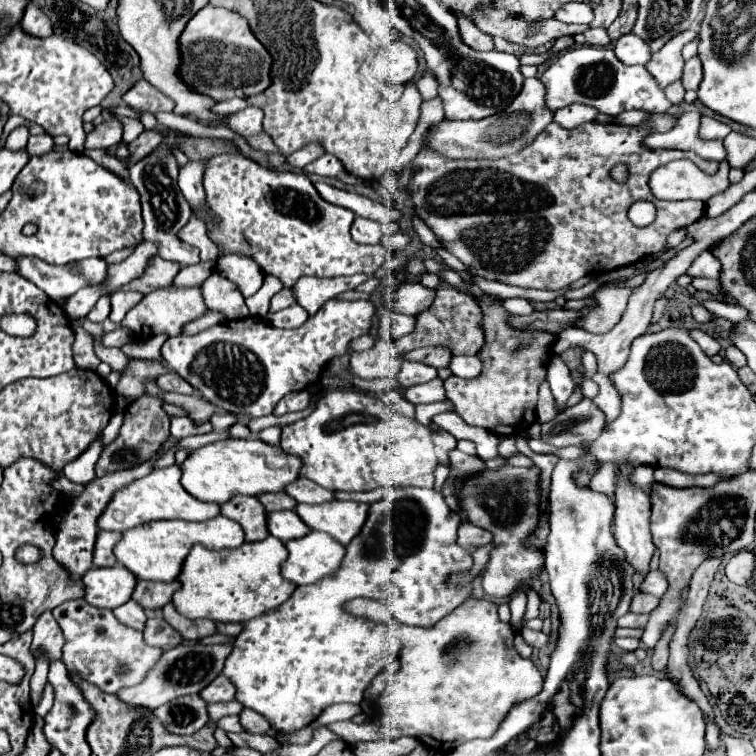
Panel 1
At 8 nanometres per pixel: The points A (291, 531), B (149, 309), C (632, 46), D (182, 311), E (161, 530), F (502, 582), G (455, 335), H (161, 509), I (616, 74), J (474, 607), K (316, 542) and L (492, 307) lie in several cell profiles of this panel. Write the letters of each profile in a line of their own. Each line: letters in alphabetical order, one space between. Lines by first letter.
A
B D
C
E
F
G
H
I
J
K
L

